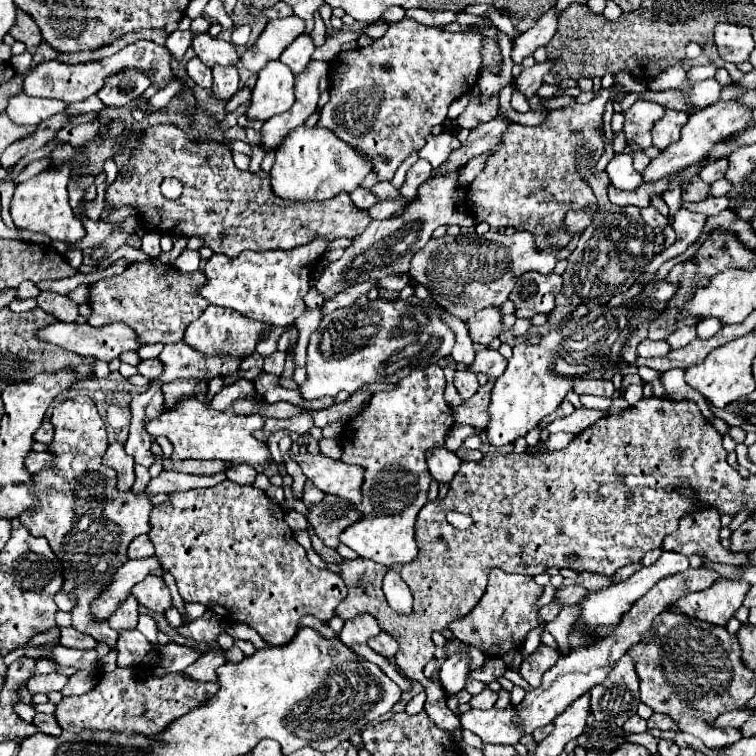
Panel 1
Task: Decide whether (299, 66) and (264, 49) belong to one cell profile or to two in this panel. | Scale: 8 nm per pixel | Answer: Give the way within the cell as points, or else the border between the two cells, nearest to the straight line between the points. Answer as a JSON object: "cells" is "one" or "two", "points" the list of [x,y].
{"cells":"two","points":[[279,59],[284,49],[288,48],[295,38],[304,33]]}

